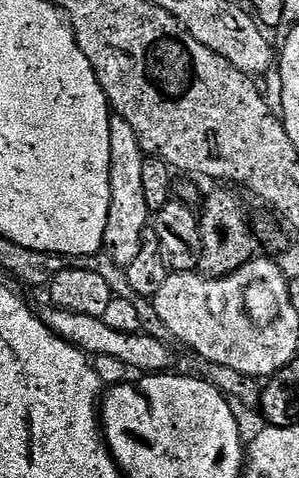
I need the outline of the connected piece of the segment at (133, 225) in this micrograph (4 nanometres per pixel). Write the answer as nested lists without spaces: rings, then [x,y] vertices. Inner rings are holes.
[[[114,114],[110,118],[111,125],[111,209],[107,213],[107,233],[104,250],[120,266],[125,269],[139,254],[143,231],[150,226],[151,212],[147,205],[147,197],[143,195],[143,161],[147,158],[139,145],[139,137],[135,137],[135,129]]]

